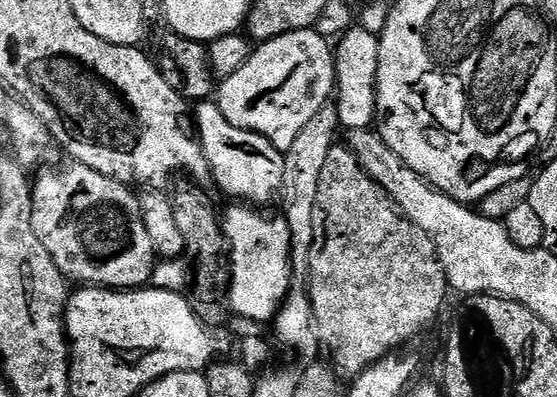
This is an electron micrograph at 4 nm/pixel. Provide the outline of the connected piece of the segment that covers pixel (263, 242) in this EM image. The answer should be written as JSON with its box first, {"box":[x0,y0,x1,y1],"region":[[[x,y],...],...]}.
{"box":[222,205,292,323],"region":[[[232,205],[228,212],[223,212],[222,228],[226,240],[226,251],[230,256],[230,278],[226,284],[226,303],[236,315],[244,319],[253,319],[256,323],[275,320],[276,314],[288,296],[288,286],[292,284],[292,238],[290,229],[282,217],[271,219],[263,215],[263,210],[253,209],[248,205]]]}

